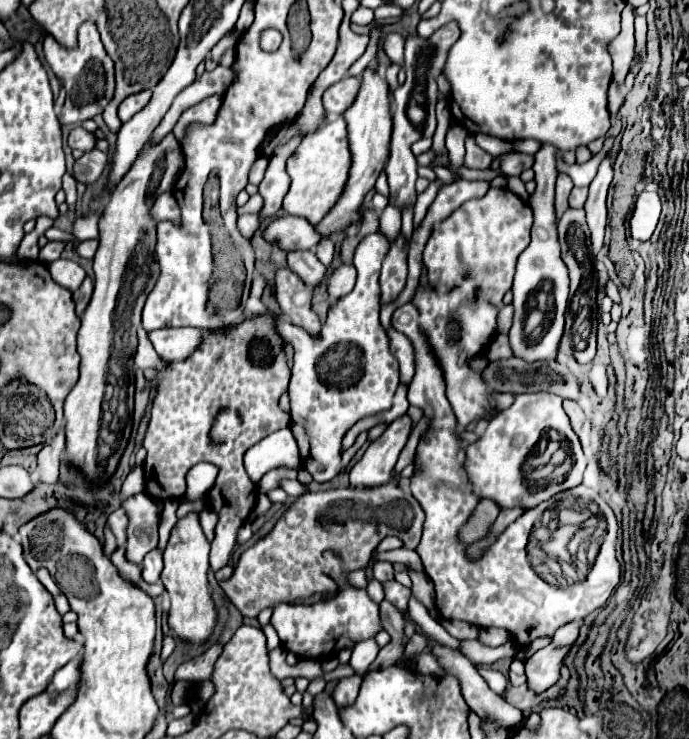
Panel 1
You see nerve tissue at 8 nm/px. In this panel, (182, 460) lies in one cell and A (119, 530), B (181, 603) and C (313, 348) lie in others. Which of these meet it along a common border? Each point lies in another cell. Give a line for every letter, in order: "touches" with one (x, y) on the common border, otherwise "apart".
A: apart
B: touches (208, 555)
C: touches (277, 331)

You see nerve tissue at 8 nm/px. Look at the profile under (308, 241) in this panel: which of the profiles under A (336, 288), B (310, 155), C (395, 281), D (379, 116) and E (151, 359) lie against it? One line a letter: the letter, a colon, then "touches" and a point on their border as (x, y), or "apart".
A: apart
B: touches (302, 218)
C: apart
D: touches (317, 232)
E: apart

